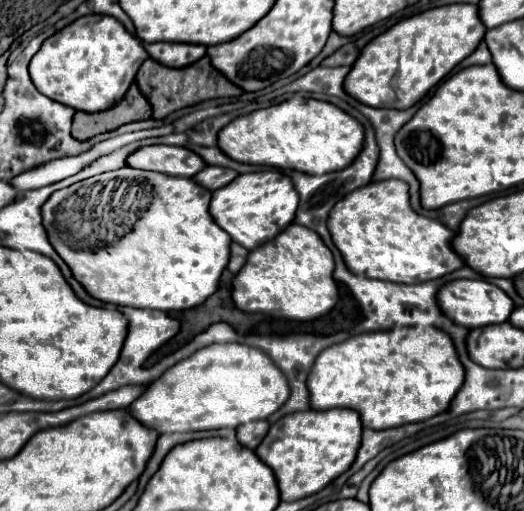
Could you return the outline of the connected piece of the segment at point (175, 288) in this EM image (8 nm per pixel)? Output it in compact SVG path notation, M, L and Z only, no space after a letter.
M122 167L118 171L108 171L90 179L84 179L76 185L70 185L68 189L60 189L52 193L52 197L44 203L42 207L42 219L44 219L44 229L48 233L50 245L56 249L56 253L66 261L66 265L72 269L76 281L98 301L104 303L114 303L114 305L128 305L128 307L138 307L138 309L160 309L160 311L182 311L182 309L192 309L200 303L204 303L216 289L222 271L228 265L230 259L230 235L216 225L212 219L208 205L210 205L212 193L204 187L200 187L194 179L188 177L170 177L164 173L156 171L144 171L144 169L132 169L132 167Z

